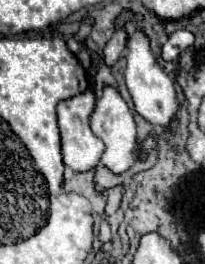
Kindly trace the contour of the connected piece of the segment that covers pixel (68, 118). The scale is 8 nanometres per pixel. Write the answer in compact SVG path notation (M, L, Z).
M86 90L84 94L78 94L74 98L62 100L58 104L58 126L60 126L60 138L62 138L62 160L64 166L72 168L74 172L88 172L98 166L100 156L104 152L104 142L96 138L90 130L90 114L96 106L96 92Z

